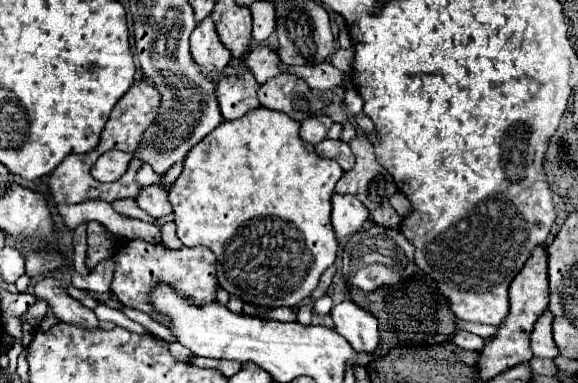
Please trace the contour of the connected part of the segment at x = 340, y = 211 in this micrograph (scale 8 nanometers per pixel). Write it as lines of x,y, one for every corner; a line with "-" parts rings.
332,195
332,227
338,239
362,229
368,209
352,195

